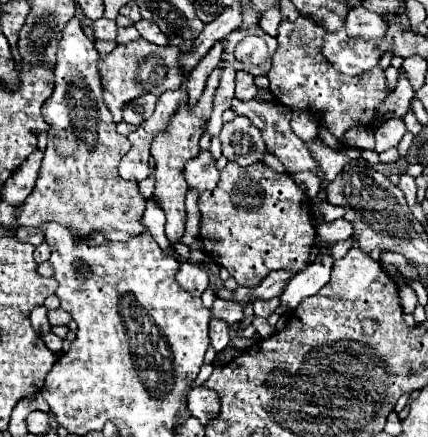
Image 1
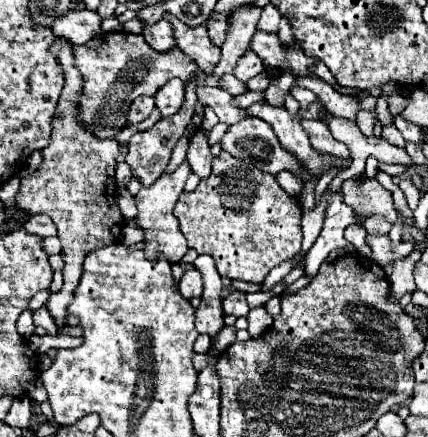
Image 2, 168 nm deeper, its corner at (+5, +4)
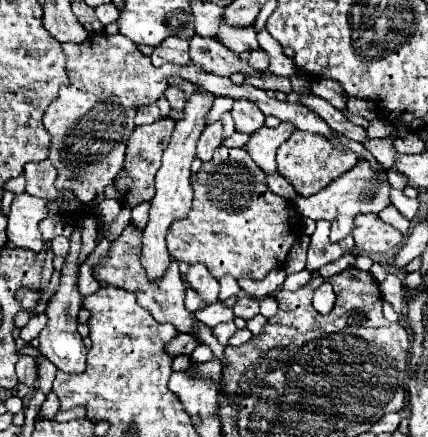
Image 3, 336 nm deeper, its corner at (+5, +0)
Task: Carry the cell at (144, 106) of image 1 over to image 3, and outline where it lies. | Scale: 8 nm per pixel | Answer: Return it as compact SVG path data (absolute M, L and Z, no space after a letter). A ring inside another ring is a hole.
M156 103L144 105L144 107L140 107L140 111L136 111L136 125L148 125L148 123L156 123L160 119L162 119L162 115L160 115L160 109Z

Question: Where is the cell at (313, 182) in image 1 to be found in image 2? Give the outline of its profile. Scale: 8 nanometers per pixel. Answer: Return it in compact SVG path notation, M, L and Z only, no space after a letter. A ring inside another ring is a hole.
M246 117L246 119L240 119L238 123L230 125L230 129L228 129L226 135L222 137L220 145L222 145L222 149L228 151L230 155L234 155L234 157L238 157L238 159L242 159L242 161L252 163L254 167L258 167L258 169L262 169L262 171L268 171L268 173L274 175L274 173L286 169L286 171L290 171L298 181L302 181L302 179L300 179L300 171L304 171L304 167L300 167L302 163L300 163L294 155L290 155L288 151L282 149L282 145L280 145L280 141L278 141L276 133L272 131L272 127L270 127L266 121L258 119L258 117Z

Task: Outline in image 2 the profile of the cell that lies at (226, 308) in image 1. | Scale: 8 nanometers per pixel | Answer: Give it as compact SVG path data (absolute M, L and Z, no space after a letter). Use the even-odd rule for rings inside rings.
M230 291L224 299L222 299L222 309L226 315L234 315L234 317L246 317L248 315L248 305L246 305L246 293L242 291Z

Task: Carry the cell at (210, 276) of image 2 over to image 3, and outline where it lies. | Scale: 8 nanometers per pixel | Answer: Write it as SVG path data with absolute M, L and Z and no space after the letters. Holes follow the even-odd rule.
M200 263L190 265L186 273L186 283L204 299L206 305L212 305L218 301L218 291L220 291L218 279L214 279L204 265Z

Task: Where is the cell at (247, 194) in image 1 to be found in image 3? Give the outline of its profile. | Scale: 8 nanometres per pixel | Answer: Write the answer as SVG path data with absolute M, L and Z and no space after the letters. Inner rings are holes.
M220 145L214 151L210 163L204 163L196 175L192 175L194 187L194 205L186 219L174 223L168 231L168 251L176 261L184 261L188 265L202 263L208 271L220 279L222 275L230 273L232 277L252 275L254 279L264 279L272 269L282 267L286 255L296 241L302 219L298 217L296 209L290 201L274 195L266 185L266 173L256 167L252 157L246 153L244 147L224 147Z

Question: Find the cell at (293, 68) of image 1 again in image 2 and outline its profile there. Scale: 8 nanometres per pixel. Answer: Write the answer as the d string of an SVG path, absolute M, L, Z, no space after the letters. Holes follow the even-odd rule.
M256 31L252 37L250 49L264 61L266 73L284 73L290 71L294 79L300 79L304 75L312 75L310 67L318 63L316 57L310 57L304 53L304 49L294 41L292 45L284 45L278 39L278 33L264 33Z

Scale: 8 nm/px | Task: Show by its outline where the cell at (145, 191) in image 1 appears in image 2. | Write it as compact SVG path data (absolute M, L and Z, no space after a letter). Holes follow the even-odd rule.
M128 192L117 196L117 203L126 219L132 219L137 216L138 210L135 204L135 197Z

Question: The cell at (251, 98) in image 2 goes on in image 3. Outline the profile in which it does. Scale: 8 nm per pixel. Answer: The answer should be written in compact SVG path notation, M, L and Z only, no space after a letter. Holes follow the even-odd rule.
M220 121L208 123L208 127L202 131L198 139L198 153L196 153L198 159L202 159L204 163L212 159L212 153L220 143L222 143L222 123Z

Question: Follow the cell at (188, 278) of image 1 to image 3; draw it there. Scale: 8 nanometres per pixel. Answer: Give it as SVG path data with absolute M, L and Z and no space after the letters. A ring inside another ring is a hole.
M188 289L188 291L186 291L186 309L194 313L194 311L198 311L198 309L202 309L202 307L206 307L204 301L196 295L196 291Z

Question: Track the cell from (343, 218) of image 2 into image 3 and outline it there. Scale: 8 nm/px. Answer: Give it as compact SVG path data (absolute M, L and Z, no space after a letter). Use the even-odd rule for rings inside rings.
M362 159L350 171L346 171L342 177L332 181L328 187L324 187L316 195L312 195L312 197L298 195L294 199L294 205L298 205L298 213L302 217L330 221L330 227L332 227L330 239L336 243L336 241L344 239L346 235L350 235L352 219L358 213L380 213L384 207L390 205L390 183L388 183L386 175L380 175L376 169L372 169L368 159ZM370 189L376 189L376 193L370 193Z

